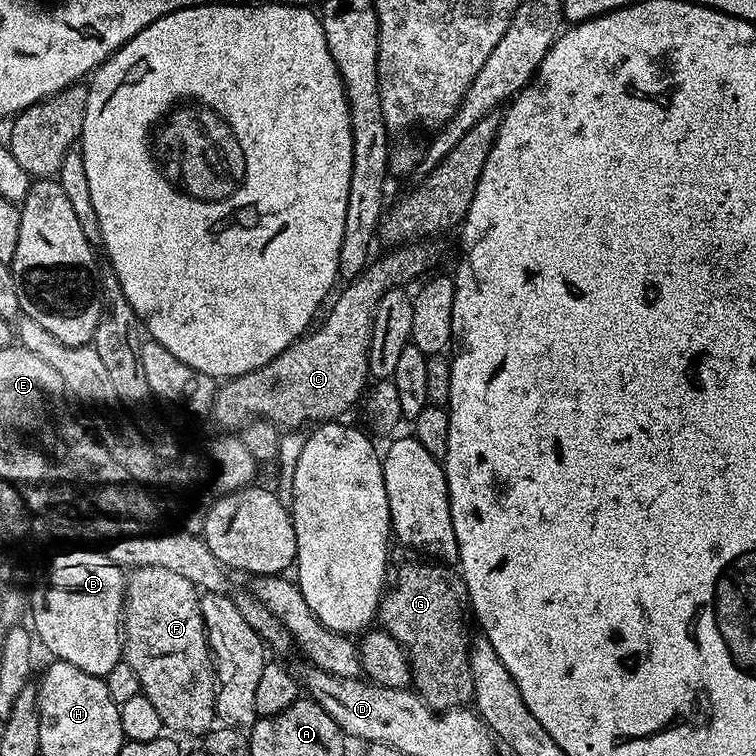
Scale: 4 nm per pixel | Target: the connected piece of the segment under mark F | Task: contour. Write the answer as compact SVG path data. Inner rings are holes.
M142 566L133 568L127 573L126 583L124 585L124 615L122 617L122 659L128 663L138 674L140 691L146 698L150 698L162 717L165 729L169 733L185 732L188 736L203 737L212 731L217 723L216 719L216 665L212 662L212 649L208 646L208 629L204 626L202 610L200 609L201 593L196 585L190 582L190 578L182 578L182 574L174 574L174 570L166 570L162 566Z

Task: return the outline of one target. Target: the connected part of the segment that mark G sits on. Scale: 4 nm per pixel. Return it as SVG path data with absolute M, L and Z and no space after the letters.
M420 562L424 564L404 564L401 566L400 569L396 572L396 581L391 581L390 587L385 591L384 595L380 598L380 610L378 613L378 624L383 631L388 632L390 635L396 639L397 642L404 647L404 651L408 653L408 664L412 668L412 678L414 681L414 691L416 695L421 696L429 706L434 710L447 710L449 708L463 708L465 706L471 705L473 703L472 699L472 691L474 690L474 678L472 677L472 671L470 670L470 635L468 636L468 620L470 624L470 616L469 613L466 611L466 605L468 604L468 587L464 585L464 578L460 575L459 571L455 567L452 566L445 566L443 563L440 562Z

